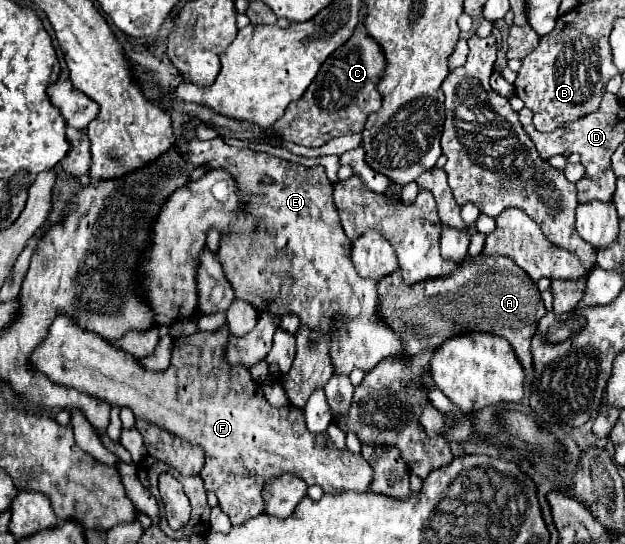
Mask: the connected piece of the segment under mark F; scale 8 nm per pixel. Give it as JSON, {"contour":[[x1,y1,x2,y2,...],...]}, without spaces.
{"contour":[[58,314,58,318,50,326,46,340,30,356,30,362,36,366,36,370,40,370,50,380,62,386,72,386,80,392,96,396,108,402,110,406,120,406,120,408,128,406,132,408,136,418,152,422,168,430,170,434,186,440,192,446,200,446,206,454,206,464,200,476,204,480,206,490,218,496,220,508,230,518,232,526,242,526,242,522,266,510,262,490,270,478,280,474,294,474,302,478,308,486,314,485,314,480,318,480,318,486,322,486,324,492,330,492,330,494,340,494,348,490,366,492,372,482,370,464,358,454,352,454,348,450,344,452,336,450,326,434,312,434,306,428,306,422,300,410,272,406,264,398,262,388,250,378,248,370,242,364,230,366,226,362,224,354,226,354,228,340,230,340,228,324,224,324,216,332,198,330,174,342,174,354,168,370,148,370,130,352,118,346,112,346,108,340,100,338,94,332,76,328,74,324,70,324,70,318,66,314]]}

